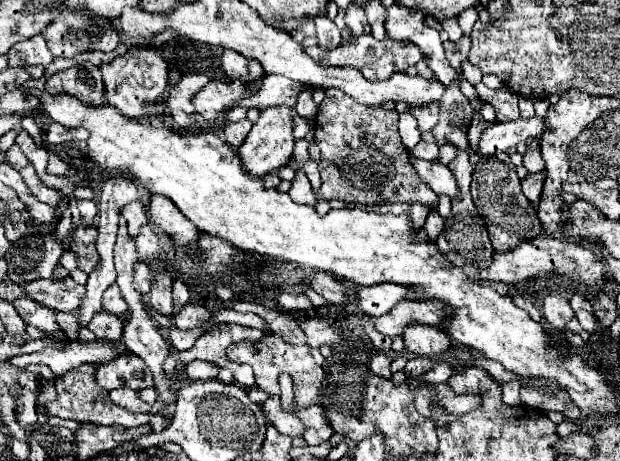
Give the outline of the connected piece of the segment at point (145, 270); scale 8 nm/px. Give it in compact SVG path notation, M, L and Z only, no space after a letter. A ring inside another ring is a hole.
M136 262L136 270L134 270L134 276L136 276L136 288L146 294L150 290L150 280L152 280L152 270L146 262Z

